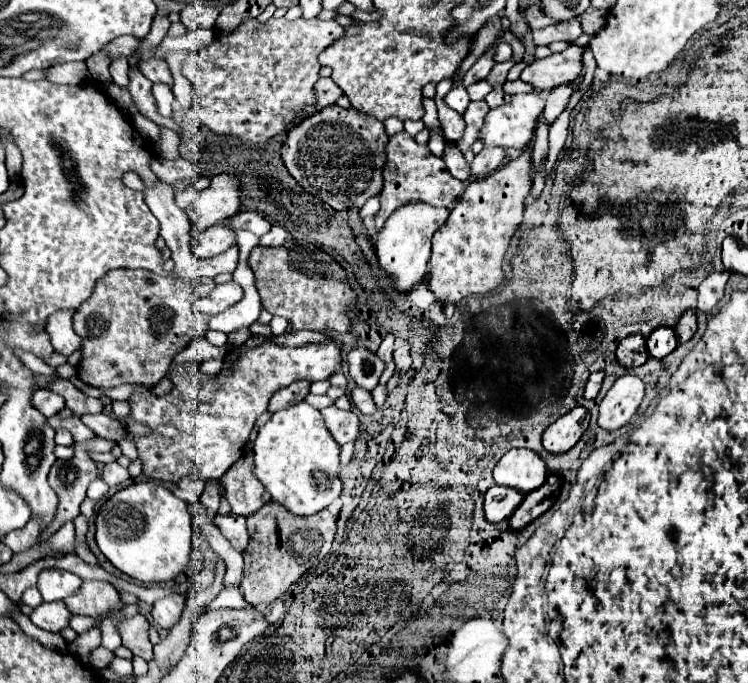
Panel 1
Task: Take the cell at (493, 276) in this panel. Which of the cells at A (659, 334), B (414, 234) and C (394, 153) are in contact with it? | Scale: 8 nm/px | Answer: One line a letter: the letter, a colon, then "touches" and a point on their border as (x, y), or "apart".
A: apart
B: touches (431, 242)
C: touches (459, 196)

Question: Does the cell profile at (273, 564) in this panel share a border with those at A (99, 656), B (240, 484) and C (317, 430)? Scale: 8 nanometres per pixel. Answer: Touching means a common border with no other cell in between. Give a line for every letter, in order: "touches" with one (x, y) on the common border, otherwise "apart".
A: apart
B: touches (258, 509)
C: touches (292, 512)

